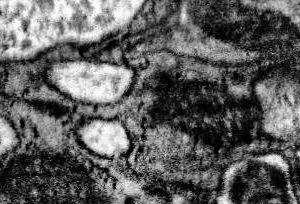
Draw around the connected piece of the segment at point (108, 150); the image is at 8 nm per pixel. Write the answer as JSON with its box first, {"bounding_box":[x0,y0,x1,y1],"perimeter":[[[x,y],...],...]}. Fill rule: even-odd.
{"bounding_box":[77,120,133,158],"perimeter":[[[87,120],[77,130],[81,144],[97,156],[127,158],[133,142],[119,120]]]}

